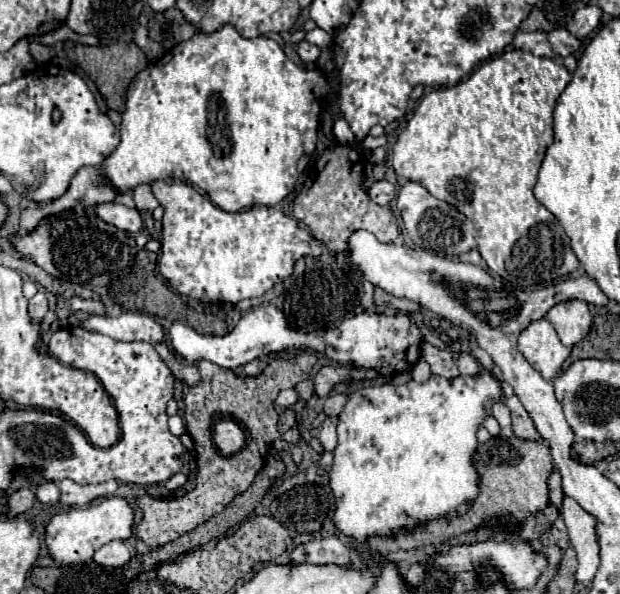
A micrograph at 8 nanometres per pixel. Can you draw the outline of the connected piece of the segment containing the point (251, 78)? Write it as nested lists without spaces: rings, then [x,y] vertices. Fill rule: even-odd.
[[[226,25],[224,29],[220,29],[212,35],[196,33],[190,41],[184,41],[184,43],[176,45],[160,61],[150,63],[144,71],[140,71],[136,75],[136,79],[132,81],[132,85],[128,89],[126,111],[122,115],[122,127],[120,127],[122,129],[122,141],[114,149],[114,153],[102,163],[100,169],[118,193],[132,191],[136,185],[142,185],[142,183],[152,183],[156,179],[170,179],[172,177],[172,179],[192,183],[194,187],[200,187],[202,191],[208,193],[212,203],[216,203],[224,211],[240,211],[244,207],[254,207],[254,205],[276,205],[294,189],[296,179],[298,179],[296,165],[298,165],[300,157],[302,155],[312,155],[312,151],[316,149],[318,117],[320,117],[320,109],[322,109],[322,99],[328,95],[328,91],[330,91],[330,85],[314,63],[302,63],[302,65],[292,63],[284,55],[284,51],[280,49],[280,45],[276,41],[268,39],[268,37],[244,39],[230,25]]]

